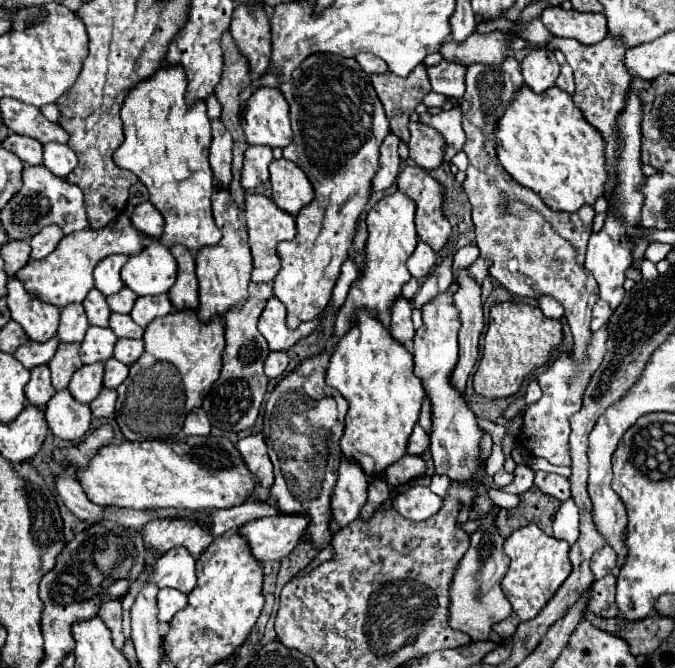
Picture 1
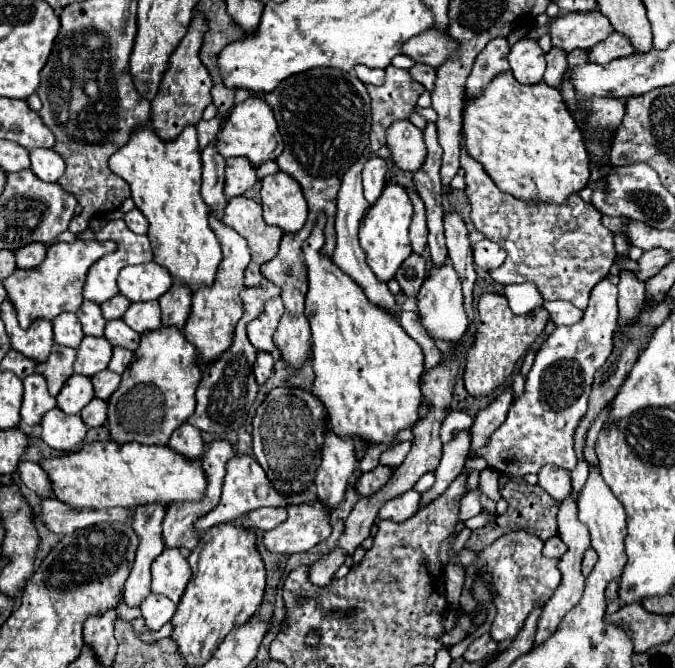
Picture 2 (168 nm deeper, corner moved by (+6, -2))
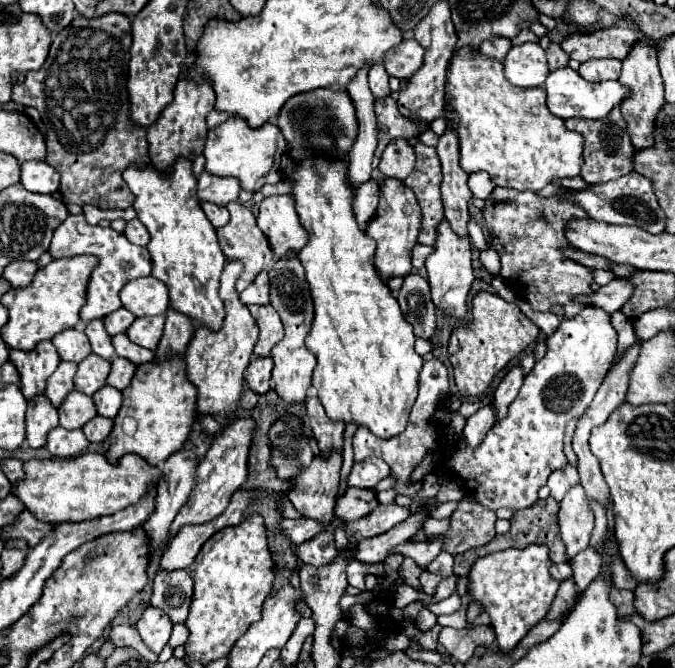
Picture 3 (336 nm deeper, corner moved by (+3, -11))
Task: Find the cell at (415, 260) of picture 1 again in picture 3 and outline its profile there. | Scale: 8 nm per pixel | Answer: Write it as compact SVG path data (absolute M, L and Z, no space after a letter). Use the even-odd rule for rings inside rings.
M407 275L403 287L397 293L405 321L413 327L415 337L431 341L437 329L435 305L431 301L429 283L421 275Z

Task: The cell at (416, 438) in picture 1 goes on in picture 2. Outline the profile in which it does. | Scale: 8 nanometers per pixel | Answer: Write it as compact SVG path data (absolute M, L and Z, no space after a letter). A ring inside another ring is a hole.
M400 442L396 446L392 446L390 450L380 454L380 464L388 464L388 466L400 466L400 462L404 462L406 454L410 452L412 442Z

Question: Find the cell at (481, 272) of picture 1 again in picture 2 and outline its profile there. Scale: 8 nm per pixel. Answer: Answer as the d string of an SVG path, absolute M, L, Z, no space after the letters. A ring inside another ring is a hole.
M486 238L478 244L474 244L472 250L474 250L474 264L484 270L492 270L492 268L500 266L506 258L504 250L500 246L496 246L496 242L486 240Z

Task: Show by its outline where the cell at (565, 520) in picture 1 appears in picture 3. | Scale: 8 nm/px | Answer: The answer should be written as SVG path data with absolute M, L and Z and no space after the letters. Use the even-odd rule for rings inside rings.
M569 563L553 565L553 567L549 569L549 573L551 573L553 579L557 579L557 581L561 583L561 581L565 581L565 579L571 579L571 565L569 565Z

